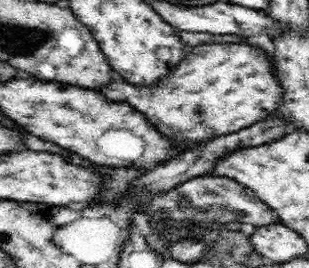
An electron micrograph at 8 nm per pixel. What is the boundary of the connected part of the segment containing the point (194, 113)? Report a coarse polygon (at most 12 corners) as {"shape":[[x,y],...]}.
{"shape":[[191,48],[153,88],[101,92],[183,152],[275,112],[261,48]]}

